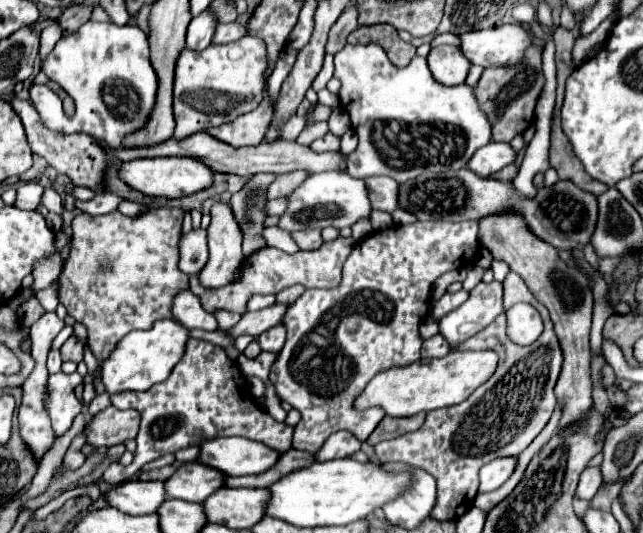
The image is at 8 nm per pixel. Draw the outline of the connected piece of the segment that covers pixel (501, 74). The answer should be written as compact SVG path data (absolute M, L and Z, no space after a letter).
M530 46L524 52L524 60L514 66L486 68L476 84L474 96L480 104L480 110L488 116L492 124L492 142L510 142L516 134L522 134L534 118L534 106L544 88L542 74L542 46Z

